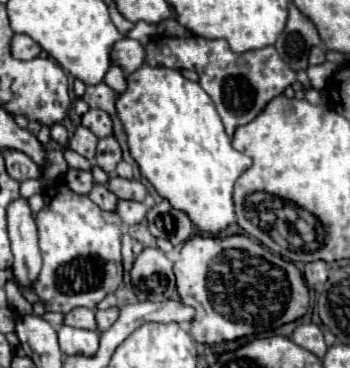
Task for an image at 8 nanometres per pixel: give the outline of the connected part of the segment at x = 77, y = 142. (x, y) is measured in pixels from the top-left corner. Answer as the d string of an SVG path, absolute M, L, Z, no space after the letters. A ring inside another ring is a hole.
M82 125L76 129L74 137L72 137L70 143L68 143L70 149L74 149L74 151L80 153L82 157L86 157L88 161L94 161L96 145L98 145L98 137L96 137L90 129L86 129L86 127L82 127Z

